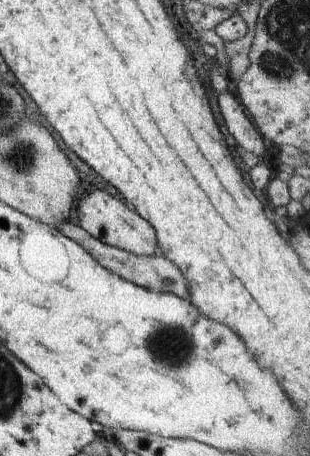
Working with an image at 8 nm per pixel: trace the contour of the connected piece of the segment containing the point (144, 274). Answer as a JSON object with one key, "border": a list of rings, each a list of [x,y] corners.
{"border":[[[69,220],[58,224],[56,230],[64,234],[66,238],[74,240],[76,244],[80,244],[84,250],[88,251],[88,254],[92,255],[92,258],[96,259],[96,262],[100,263],[100,266],[112,270],[120,278],[124,278],[124,280],[128,280],[128,282],[132,282],[132,284],[141,286],[146,290],[152,290],[152,292],[172,293],[180,296],[180,298],[190,300],[190,290],[188,290],[188,284],[186,284],[184,276],[180,274],[180,270],[170,260],[164,258],[164,255],[140,256],[127,250],[104,244],[104,242],[100,242],[97,238],[90,236],[81,226],[71,224]]]}

